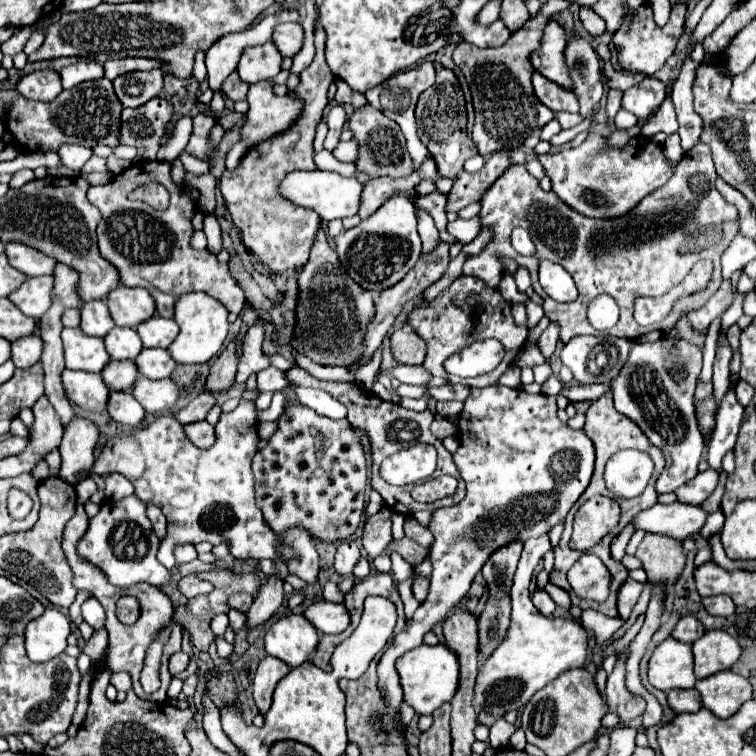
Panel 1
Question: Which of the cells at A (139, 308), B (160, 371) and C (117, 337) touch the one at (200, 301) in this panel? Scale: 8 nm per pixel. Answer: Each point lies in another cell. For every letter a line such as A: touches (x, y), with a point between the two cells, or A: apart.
A: apart
B: touches (171, 355)
C: apart

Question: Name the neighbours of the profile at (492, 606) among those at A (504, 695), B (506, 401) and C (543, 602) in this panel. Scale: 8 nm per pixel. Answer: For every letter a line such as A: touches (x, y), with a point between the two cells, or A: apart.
A: touches (510, 605)
B: touches (500, 547)
C: apart

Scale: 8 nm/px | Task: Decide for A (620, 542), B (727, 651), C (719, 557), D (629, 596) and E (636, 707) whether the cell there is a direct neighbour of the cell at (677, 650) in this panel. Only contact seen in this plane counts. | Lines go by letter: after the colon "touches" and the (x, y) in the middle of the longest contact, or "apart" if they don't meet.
A: apart
B: touches (693, 662)
C: apart
D: apart
E: apart

